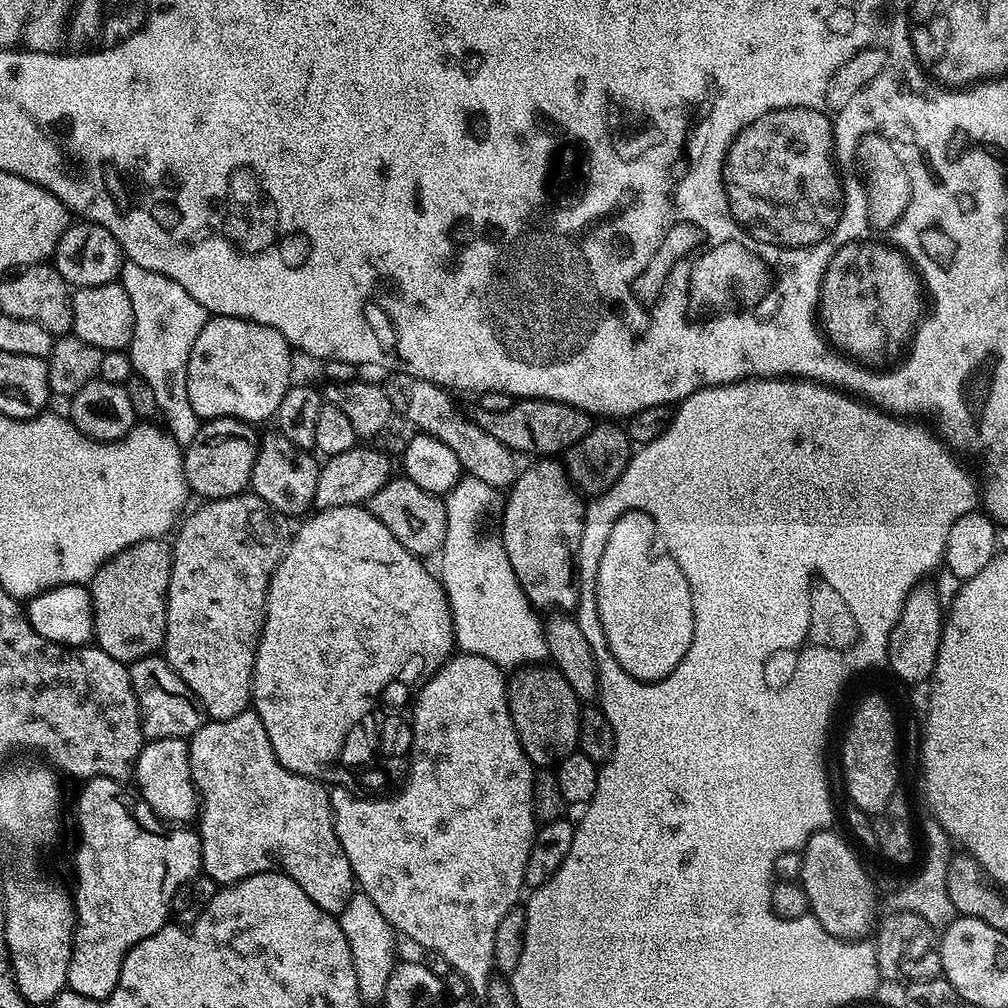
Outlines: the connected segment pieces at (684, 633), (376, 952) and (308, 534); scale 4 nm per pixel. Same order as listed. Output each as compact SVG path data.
M661 555L660 568L656 568L654 556L644 556L644 568L628 568L628 564L612 564L612 580L608 584L600 584L595 580L595 602L604 600L604 604L596 604L596 617L602 624L603 636L607 648L614 654L621 671L630 674L635 680L652 683L671 674L678 662L690 650L690 642L694 638L694 602L692 601L692 585L686 582L686 574L674 562L670 555Z
M353 891L344 909L338 914L342 934L346 934L346 942L350 946L350 958L354 962L354 974L358 978L358 990L361 1001L365 1005L379 1005L386 994L386 982L392 973L396 954L396 946L392 942L394 929L382 918L382 910L370 902L366 893Z
M351 504L325 508L315 514L317 516L309 515L303 521L305 524L295 529L288 549L272 575L268 587L268 609L264 612L264 629L252 671L250 704L262 726L266 726L266 738L270 738L270 746L274 746L278 762L286 766L286 770L328 786L347 788L356 794L384 794L387 788L403 785L408 774L412 750L410 705L420 687L453 655L456 631L452 625L452 607L448 605L444 585L433 573L432 576L428 573L424 565L427 563L406 550L406 546L402 546L402 542L398 542L398 538L394 538L394 534L390 534L390 530L386 530L386 526L382 526L382 522L378 522L367 507Z

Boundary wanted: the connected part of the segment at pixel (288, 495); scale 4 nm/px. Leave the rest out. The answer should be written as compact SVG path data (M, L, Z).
M272 430L268 437L265 435L260 441L260 449L254 458L250 488L283 516L303 517L309 511L307 508L311 509L315 505L319 473L320 464L309 449L294 446L294 442L280 435L279 431Z

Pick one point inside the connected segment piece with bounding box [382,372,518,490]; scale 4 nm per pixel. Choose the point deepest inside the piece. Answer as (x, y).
(427, 406)

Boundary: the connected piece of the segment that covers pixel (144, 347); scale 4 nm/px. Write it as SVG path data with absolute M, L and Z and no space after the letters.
M125 263L121 267L118 283L126 290L126 294L130 294L130 306L134 306L134 334L130 355L135 375L146 378L147 384L154 390L154 399L158 401L160 407L159 415L164 416L166 431L182 446L187 446L190 442L194 442L194 434L198 434L202 423L200 416L194 414L194 406L190 406L186 390L188 359L194 341L198 338L198 334L202 334L202 326L206 326L210 314L201 304L194 302L194 298L190 298L190 294L186 294L186 290L182 290L178 282L137 264Z

